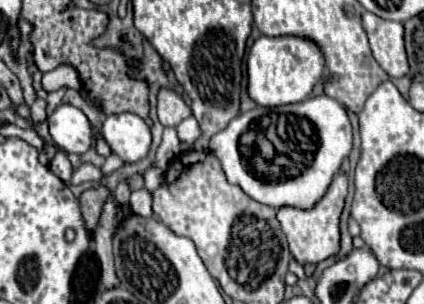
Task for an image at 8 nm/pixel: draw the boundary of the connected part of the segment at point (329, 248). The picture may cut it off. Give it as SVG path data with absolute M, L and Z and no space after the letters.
M339 170L333 182L329 184L325 196L311 210L301 210L293 206L281 206L277 210L277 220L287 236L289 250L299 264L305 264L305 262L317 264L339 250L339 216L345 204L345 196L347 196L347 176L343 170Z

